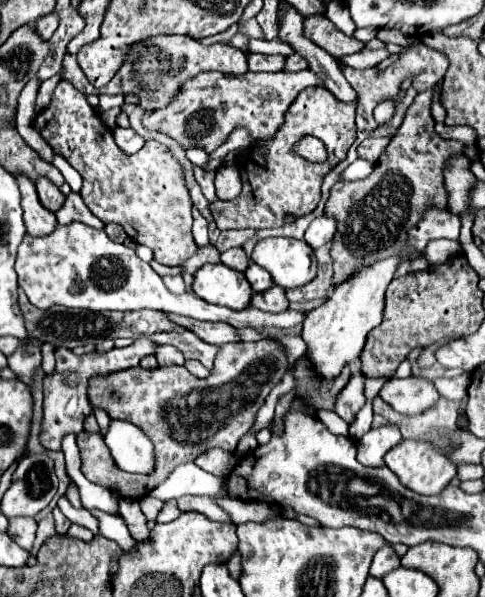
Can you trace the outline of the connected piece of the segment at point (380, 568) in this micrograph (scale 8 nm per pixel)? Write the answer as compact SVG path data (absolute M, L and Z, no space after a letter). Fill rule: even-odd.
M383 546L377 550L377 554L373 556L369 574L375 578L383 578L387 572L391 572L393 568L401 566L401 558L395 554L395 550L391 546Z

